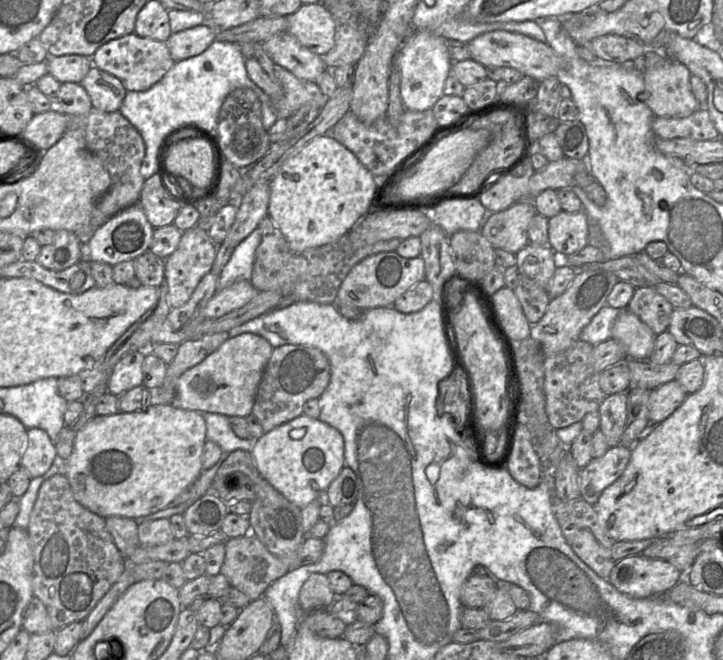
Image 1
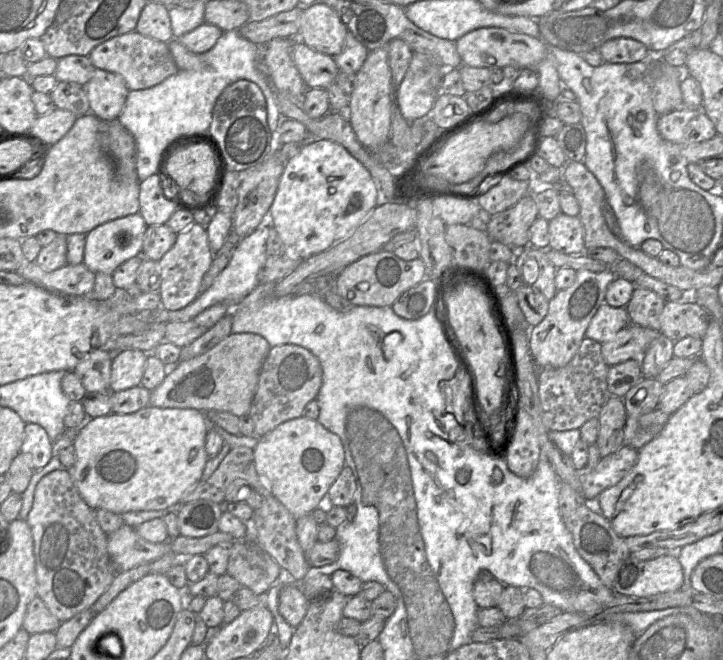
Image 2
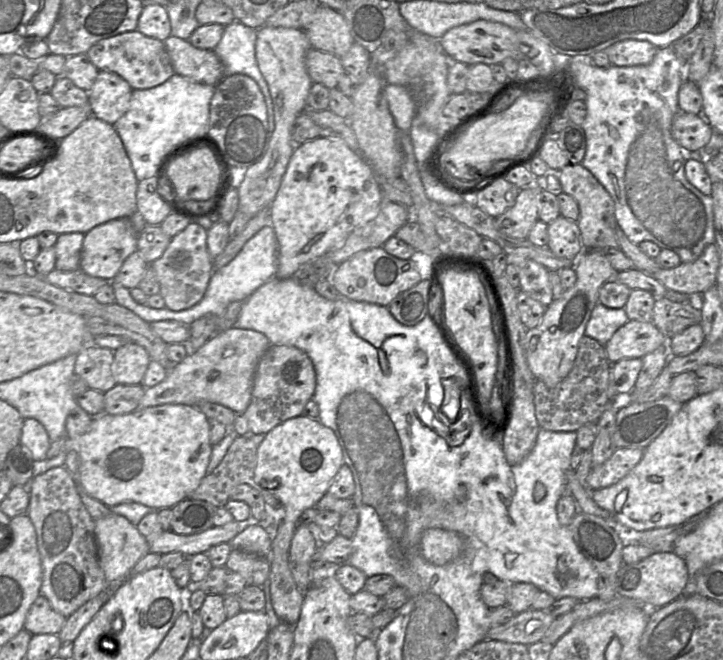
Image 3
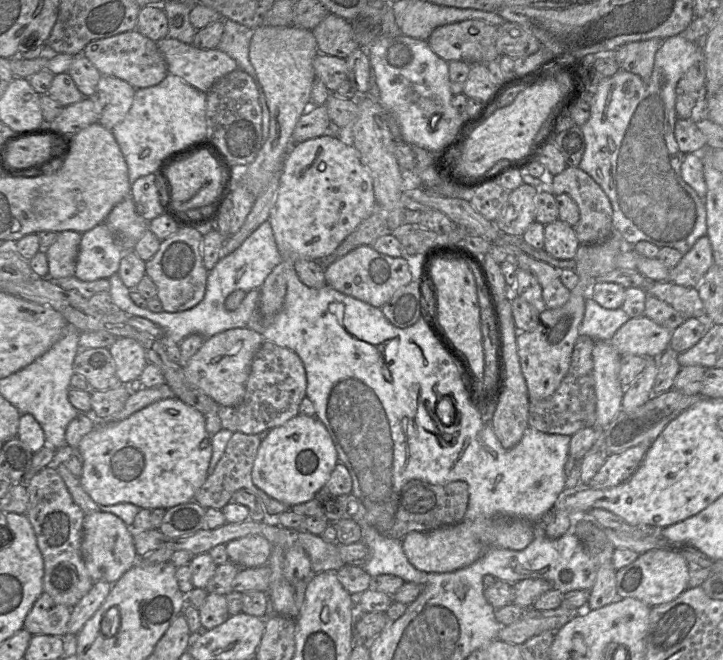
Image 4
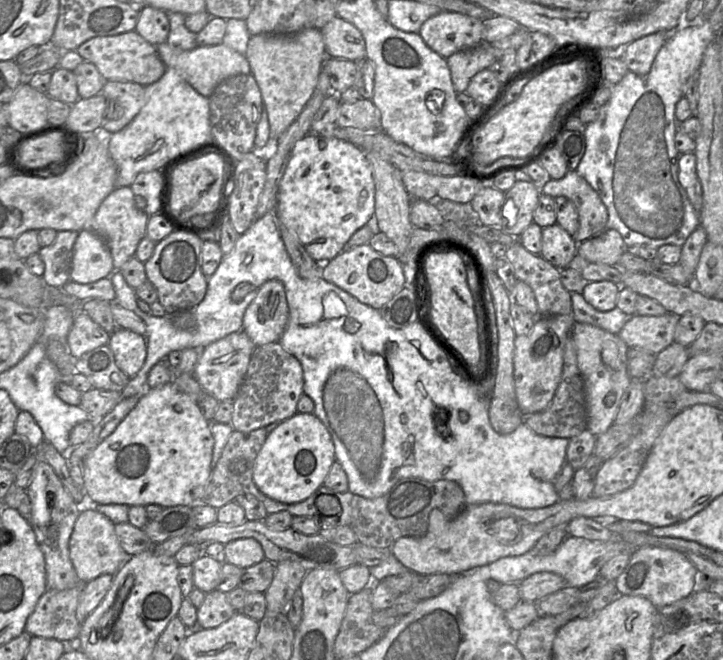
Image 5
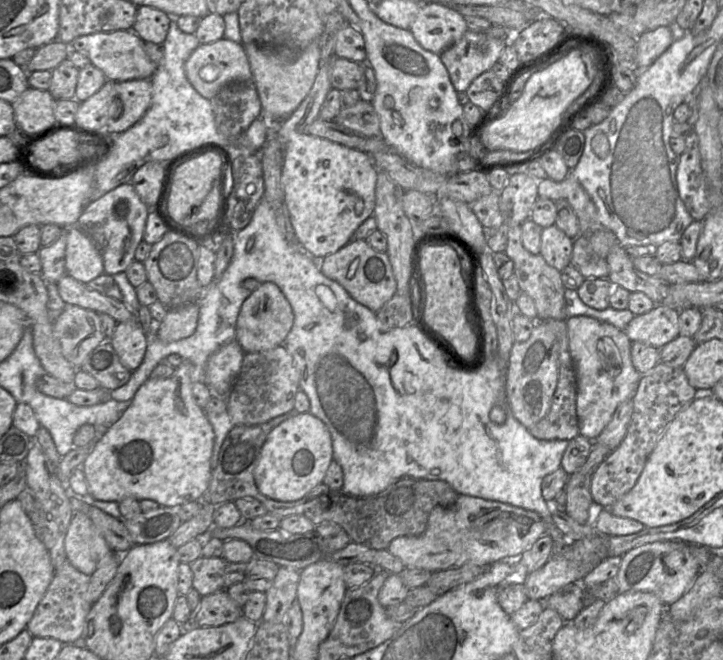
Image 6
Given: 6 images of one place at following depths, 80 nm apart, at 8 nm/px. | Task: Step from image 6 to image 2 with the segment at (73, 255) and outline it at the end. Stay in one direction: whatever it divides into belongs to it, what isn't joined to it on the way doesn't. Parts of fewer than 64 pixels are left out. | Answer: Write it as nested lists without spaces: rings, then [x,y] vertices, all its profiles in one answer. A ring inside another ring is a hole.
[[[140,213],[118,218],[97,226],[85,236],[83,264],[93,273],[112,275],[128,259],[142,254],[143,237],[147,225]]]

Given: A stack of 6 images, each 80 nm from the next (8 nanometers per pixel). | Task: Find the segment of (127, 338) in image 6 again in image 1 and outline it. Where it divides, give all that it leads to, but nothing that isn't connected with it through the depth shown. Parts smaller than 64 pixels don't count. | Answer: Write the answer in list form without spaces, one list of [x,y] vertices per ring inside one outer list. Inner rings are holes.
[[[147,351],[126,353],[114,366],[107,391],[115,396],[141,386],[143,383],[143,363]]]

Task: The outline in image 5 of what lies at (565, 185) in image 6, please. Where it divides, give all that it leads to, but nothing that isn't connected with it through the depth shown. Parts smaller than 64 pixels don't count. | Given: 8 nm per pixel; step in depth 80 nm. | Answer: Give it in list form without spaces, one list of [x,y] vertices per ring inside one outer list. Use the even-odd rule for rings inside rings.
[[[569,169],[561,179],[550,179],[540,183],[541,193],[553,198],[565,196],[575,204],[579,227],[573,237],[577,243],[595,237],[607,229],[608,210],[605,204],[599,194],[576,170]]]

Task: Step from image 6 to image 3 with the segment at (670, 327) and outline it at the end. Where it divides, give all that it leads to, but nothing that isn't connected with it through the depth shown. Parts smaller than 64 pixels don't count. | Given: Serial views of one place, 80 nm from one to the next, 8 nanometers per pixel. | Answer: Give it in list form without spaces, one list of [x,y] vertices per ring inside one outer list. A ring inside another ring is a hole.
[[[628,320],[604,345],[611,364],[622,359],[643,358],[667,346],[668,340],[652,322]]]

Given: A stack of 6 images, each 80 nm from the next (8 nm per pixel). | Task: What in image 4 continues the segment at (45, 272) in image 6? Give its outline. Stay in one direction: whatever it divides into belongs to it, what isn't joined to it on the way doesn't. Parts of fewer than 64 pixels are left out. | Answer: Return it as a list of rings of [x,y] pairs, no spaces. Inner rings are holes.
[[[76,231],[57,233],[53,244],[45,250],[48,261],[48,277],[52,281],[74,275],[81,235]]]

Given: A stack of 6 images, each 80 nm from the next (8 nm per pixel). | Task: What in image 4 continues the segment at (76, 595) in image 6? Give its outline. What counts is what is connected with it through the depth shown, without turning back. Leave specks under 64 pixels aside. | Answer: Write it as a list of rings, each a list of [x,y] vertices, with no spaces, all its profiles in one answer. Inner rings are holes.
[[[45,592],[36,600],[25,618],[23,628],[31,635],[64,637],[73,607],[54,602]]]

